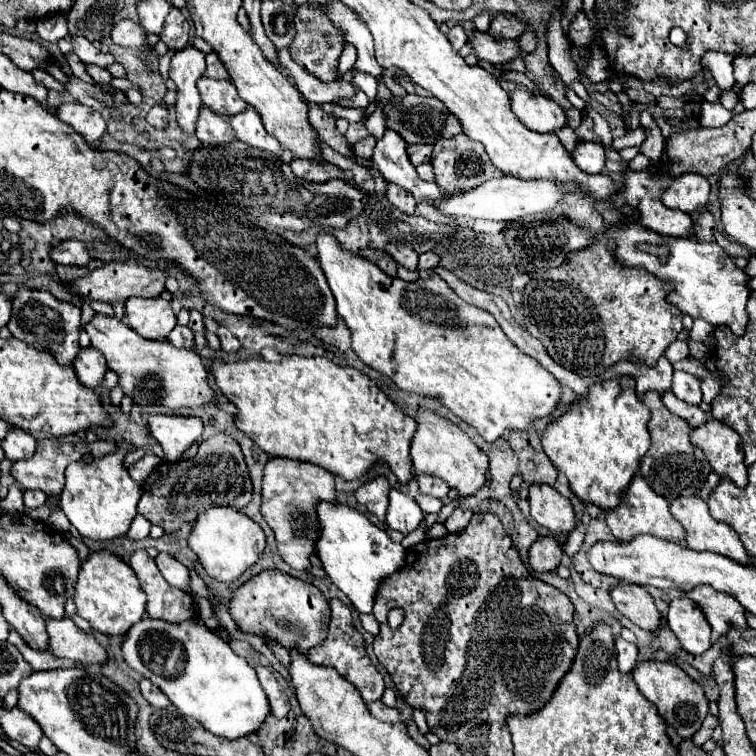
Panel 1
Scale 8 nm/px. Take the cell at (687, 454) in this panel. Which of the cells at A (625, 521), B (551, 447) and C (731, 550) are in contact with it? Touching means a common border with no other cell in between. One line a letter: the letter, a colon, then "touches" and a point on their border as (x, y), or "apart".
A: touches (652, 488)
B: touches (648, 432)
C: touches (683, 497)

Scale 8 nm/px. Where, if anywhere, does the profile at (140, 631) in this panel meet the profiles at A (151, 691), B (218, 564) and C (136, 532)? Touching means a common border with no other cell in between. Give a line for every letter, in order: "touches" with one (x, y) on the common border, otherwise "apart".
A: touches (159, 688)
B: apart
C: apart

